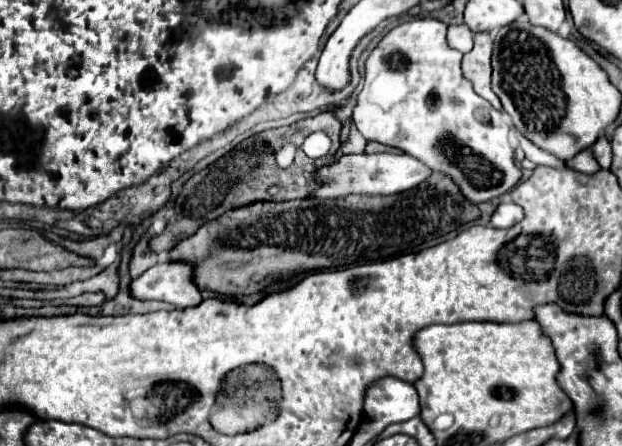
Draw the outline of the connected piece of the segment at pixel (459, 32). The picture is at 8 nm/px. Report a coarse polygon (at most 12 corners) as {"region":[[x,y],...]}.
{"region":[[448,25],[448,45],[462,53],[472,49],[472,31]]}

